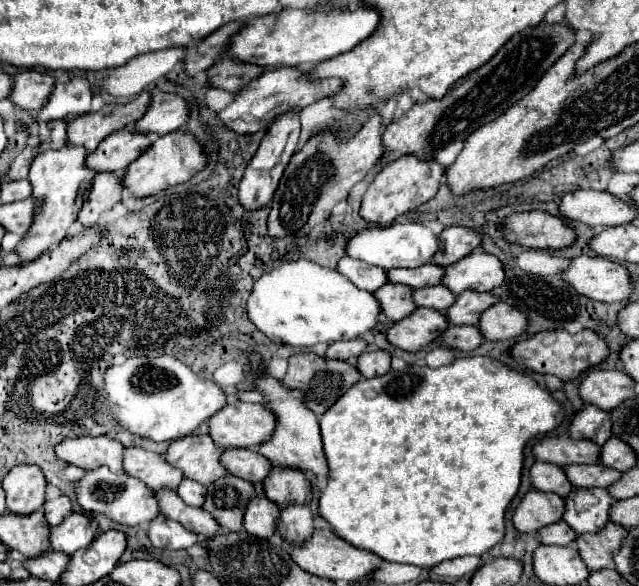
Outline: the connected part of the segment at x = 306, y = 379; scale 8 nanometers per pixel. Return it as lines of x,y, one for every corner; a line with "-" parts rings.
295,354
289,358
289,370
283,378
283,384
287,388
299,388
305,392
305,402
307,406
321,416
339,396
343,396
347,392
347,388
359,380
359,372
355,370
355,366
341,362
341,360
325,360
321,356
315,354

